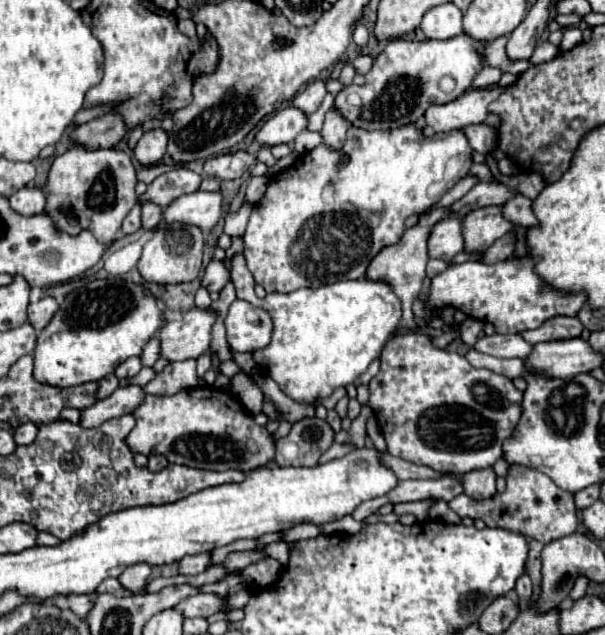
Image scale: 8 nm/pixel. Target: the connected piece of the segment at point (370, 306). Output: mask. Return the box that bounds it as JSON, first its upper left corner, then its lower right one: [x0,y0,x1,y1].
[252,279,402,407]

